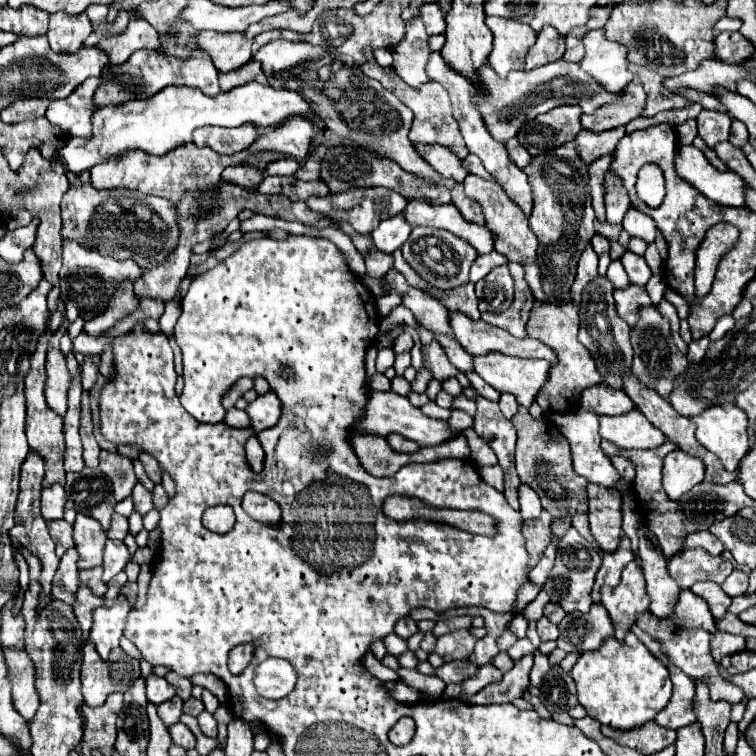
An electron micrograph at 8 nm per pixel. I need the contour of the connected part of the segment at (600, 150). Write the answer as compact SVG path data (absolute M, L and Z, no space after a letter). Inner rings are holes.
M616 127L610 131L602 131L602 133L594 133L594 131L586 131L582 129L580 135L576 137L576 145L580 151L580 157L584 159L584 163L592 163L602 155L608 155L616 149L616 143L624 137L624 127Z

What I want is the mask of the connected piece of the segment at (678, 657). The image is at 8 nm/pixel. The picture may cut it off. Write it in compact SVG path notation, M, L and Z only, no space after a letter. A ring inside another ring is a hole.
M684 589L684 591L680 591L676 609L668 619L656 619L652 613L644 613L644 615L640 615L640 619L636 623L640 623L640 627L644 627L644 631L652 631L652 635L656 635L656 639L660 639L664 643L664 651L668 651L668 657L672 659L672 663L676 667L680 667L690 679L702 679L708 685L712 699L716 699L716 701L724 699L728 703L738 703L744 699L744 691L740 687L728 683L720 675L718 665L712 659L710 639L718 629L716 629L716 619L712 617L704 599L700 599L698 595L692 595L692 591Z

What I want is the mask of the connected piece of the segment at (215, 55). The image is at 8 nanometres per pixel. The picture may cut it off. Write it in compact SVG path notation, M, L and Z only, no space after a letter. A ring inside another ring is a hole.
M200 31L200 47L204 47L216 69L232 71L242 67L252 57L252 39L244 33L216 33L216 31Z

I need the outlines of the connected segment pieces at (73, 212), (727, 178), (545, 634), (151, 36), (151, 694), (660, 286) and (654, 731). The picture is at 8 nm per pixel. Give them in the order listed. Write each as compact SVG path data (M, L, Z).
M84 171L80 175L72 175L68 173L68 181L70 181L70 189L66 191L64 199L62 199L62 239L64 241L78 241L82 247L86 249L94 249L102 255L110 255L118 261L124 259L134 259L142 269L152 269L164 263L164 259L178 247L178 239L180 239L180 227L176 223L176 205L168 199L162 197L154 197L154 195L144 195L144 213L138 207L138 199L130 199L130 197L122 197L118 199L116 195L122 191L124 195L128 195L128 189L110 189L110 191L98 191L90 185L90 173Z
M682 145L676 153L676 172L704 197L720 205L742 207L746 183L732 171L718 171L694 145Z
M542 617L538 621L538 635L542 641L548 641L548 639L558 639L558 627L548 619L548 617Z
M132 19L130 27L126 27L122 35L102 39L96 47L108 55L110 65L118 65L124 63L134 51L156 49L156 45L156 29L144 19Z
M150 675L150 677L146 679L146 697L148 697L150 703L160 705L160 703L164 703L166 699L174 697L174 689L172 689L172 685L170 685L164 677Z
M652 275L650 281L644 285L644 289L648 291L652 303L660 303L662 301L662 295L664 295L664 289L666 289L664 277L662 275Z
M654 721L638 727L636 731L616 731L612 727L602 727L602 733L614 739L618 745L642 751L644 755L654 755L676 741L676 731L660 727Z

